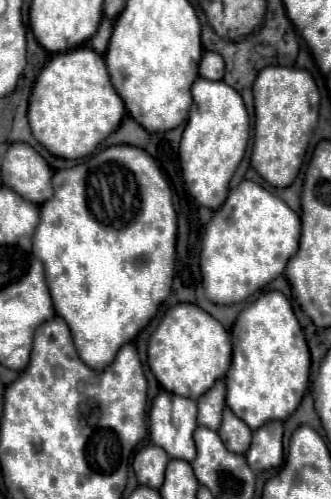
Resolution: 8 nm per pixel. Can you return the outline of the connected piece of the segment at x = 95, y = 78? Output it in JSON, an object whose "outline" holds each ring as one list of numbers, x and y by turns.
{"outline":[[78,47,68,53,54,55,50,63,38,75,32,95,30,95,28,121,30,121,32,135,52,155,64,157,64,159,80,159,80,157,90,155,96,149,96,145,104,141,120,125,122,117,124,117,124,103,110,83,110,75,106,71,104,59,94,49,88,49,88,47]]}

